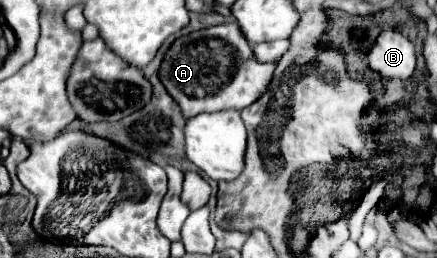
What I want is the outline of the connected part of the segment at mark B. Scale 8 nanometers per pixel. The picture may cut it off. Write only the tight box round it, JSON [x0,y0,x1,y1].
[368,34,416,80]

